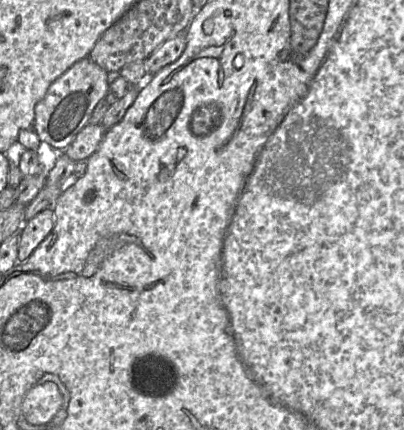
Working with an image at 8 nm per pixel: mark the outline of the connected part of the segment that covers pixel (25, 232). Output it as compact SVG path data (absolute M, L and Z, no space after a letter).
M45 209L25 221L19 234L18 263L25 262L54 226L53 209Z

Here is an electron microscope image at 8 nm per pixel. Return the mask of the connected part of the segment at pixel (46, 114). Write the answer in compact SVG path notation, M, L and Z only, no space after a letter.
M86 57L77 61L57 78L34 108L33 129L40 141L60 151L66 149L78 132L88 124L97 103L106 96L110 76L112 75Z

